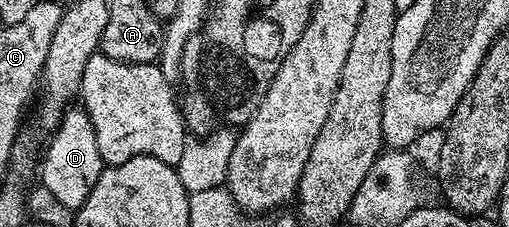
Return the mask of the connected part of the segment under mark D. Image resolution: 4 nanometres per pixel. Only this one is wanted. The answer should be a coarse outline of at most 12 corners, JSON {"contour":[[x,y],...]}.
{"contour":[[69,109],[51,132],[38,179],[81,207],[104,172],[94,125]]}

